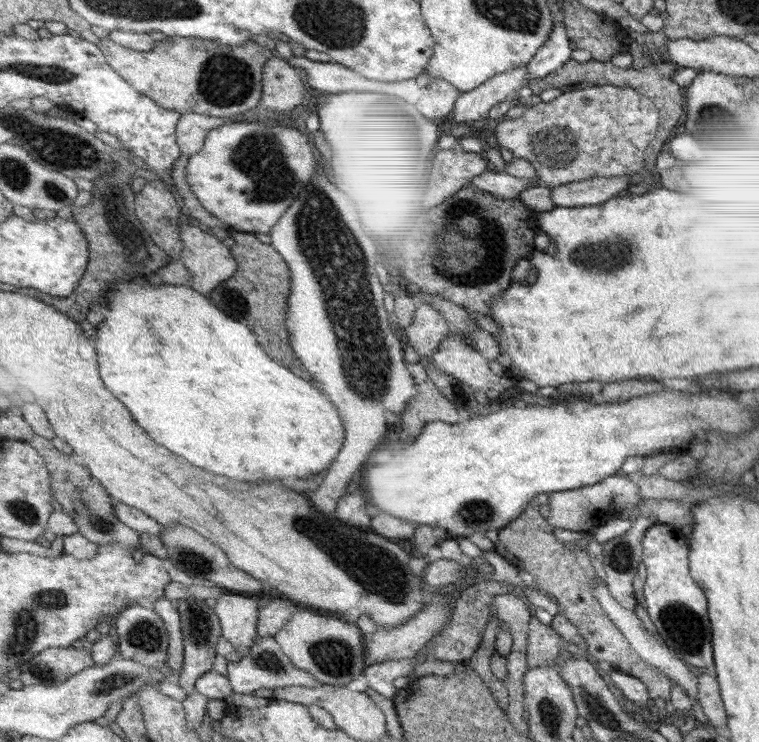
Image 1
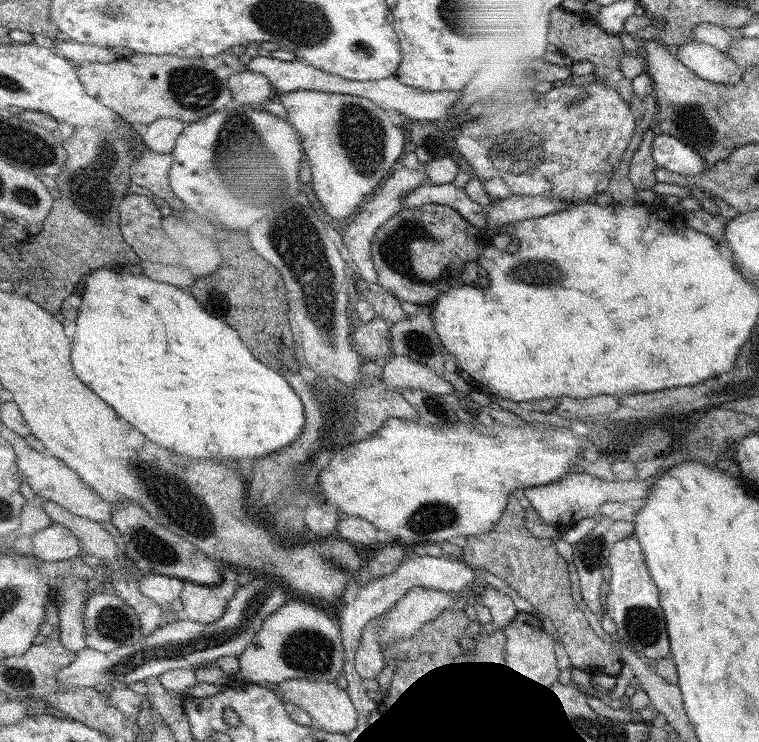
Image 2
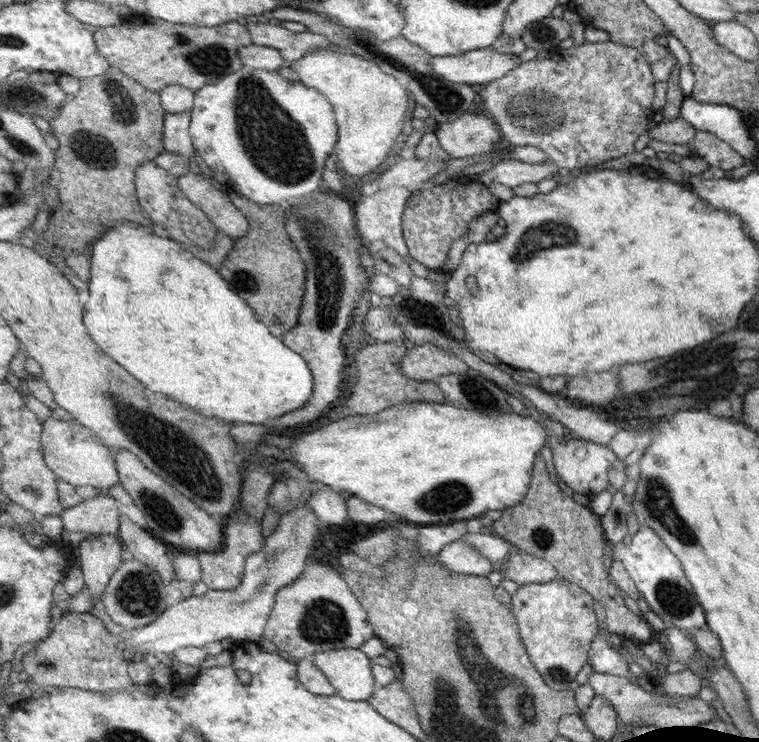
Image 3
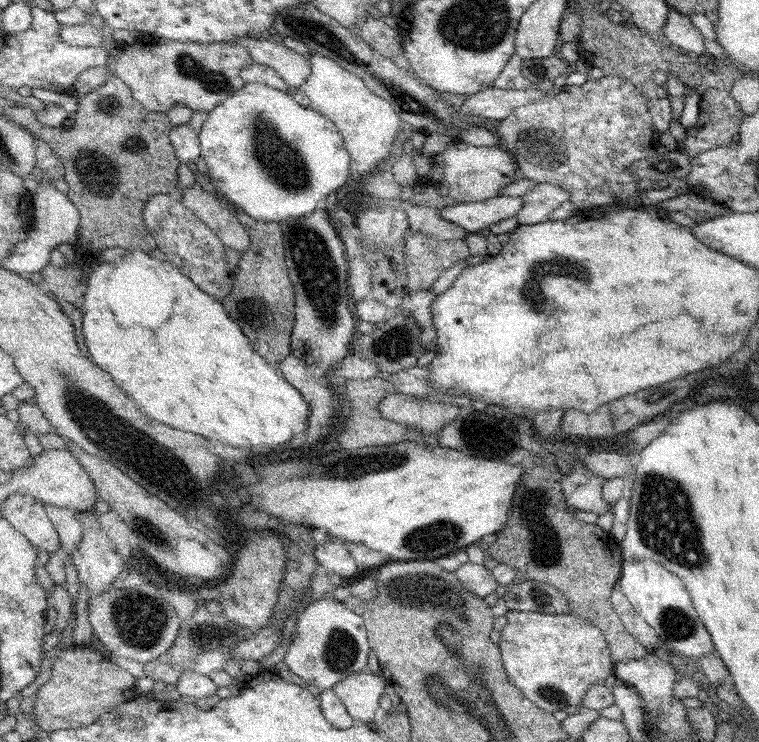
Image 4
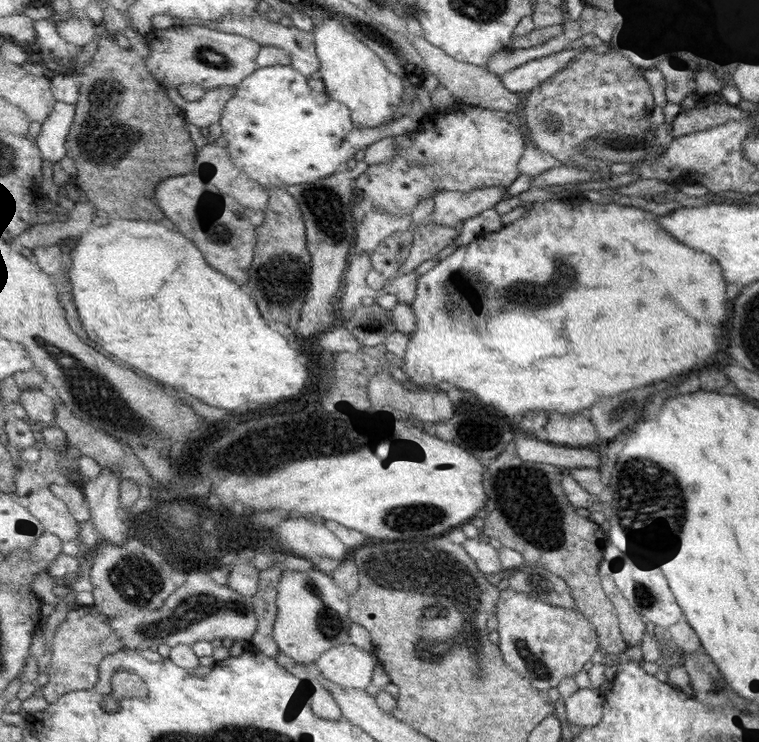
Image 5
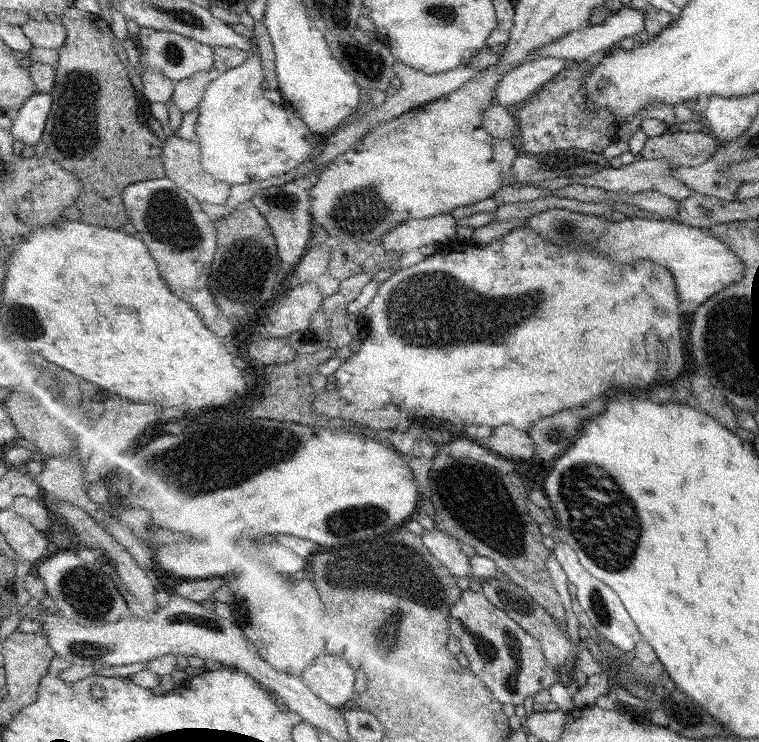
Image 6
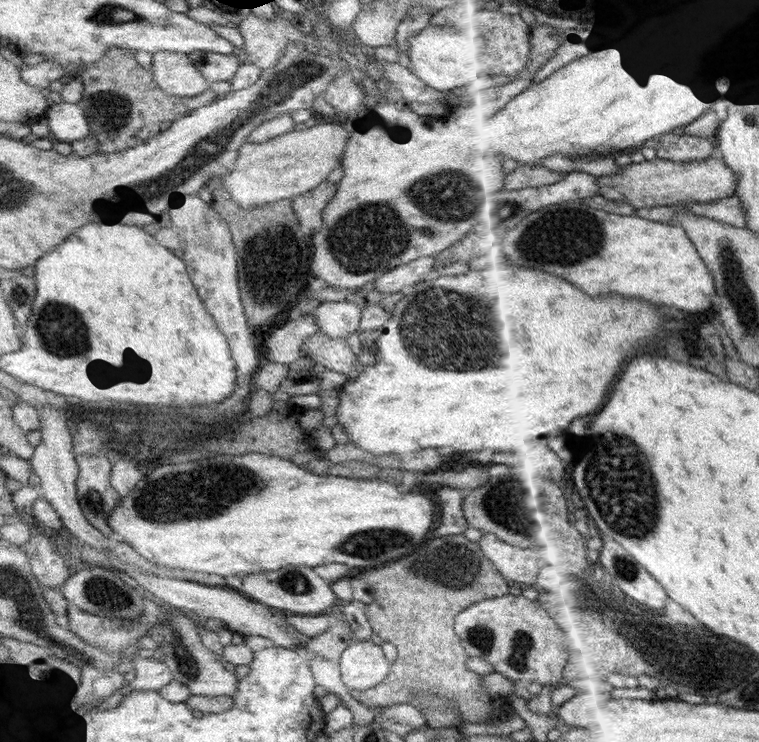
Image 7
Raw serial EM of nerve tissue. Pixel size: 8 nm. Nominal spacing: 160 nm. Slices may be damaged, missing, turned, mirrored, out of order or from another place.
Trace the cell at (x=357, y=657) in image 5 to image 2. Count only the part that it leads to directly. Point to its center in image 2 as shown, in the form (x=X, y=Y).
(x=330, y=706)

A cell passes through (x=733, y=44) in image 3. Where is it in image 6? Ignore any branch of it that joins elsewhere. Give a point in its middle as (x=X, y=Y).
(x=729, y=118)

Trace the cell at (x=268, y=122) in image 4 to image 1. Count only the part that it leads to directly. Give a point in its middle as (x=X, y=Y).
(x=250, y=174)

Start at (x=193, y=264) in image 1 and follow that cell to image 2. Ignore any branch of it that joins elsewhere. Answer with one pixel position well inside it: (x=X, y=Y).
(x=201, y=254)

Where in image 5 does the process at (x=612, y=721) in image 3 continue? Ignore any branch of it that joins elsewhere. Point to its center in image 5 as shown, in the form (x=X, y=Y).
(x=586, y=708)

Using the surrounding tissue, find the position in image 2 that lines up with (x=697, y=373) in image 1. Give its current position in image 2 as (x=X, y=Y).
(x=668, y=382)

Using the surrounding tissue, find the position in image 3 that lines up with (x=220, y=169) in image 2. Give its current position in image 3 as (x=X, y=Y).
(x=237, y=142)

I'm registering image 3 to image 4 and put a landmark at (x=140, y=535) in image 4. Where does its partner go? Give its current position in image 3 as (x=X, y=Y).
(x=139, y=505)

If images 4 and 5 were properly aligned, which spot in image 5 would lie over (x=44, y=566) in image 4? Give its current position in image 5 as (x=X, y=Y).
(x=55, y=542)

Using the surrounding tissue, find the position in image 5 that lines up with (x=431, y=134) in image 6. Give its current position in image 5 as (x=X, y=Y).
(x=462, y=123)

